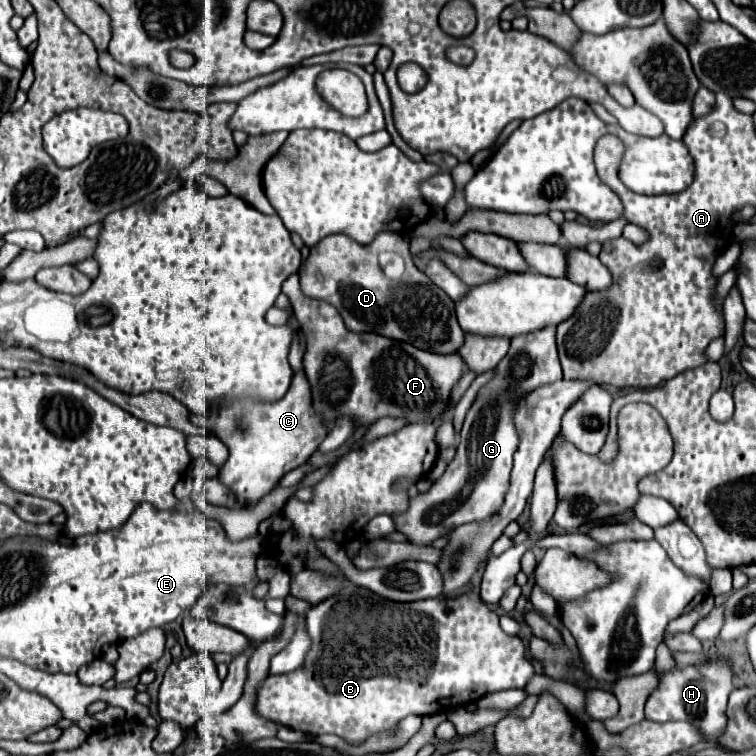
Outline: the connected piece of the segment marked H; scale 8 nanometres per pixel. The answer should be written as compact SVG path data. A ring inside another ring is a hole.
M712 658L710 664L704 666L688 666L684 670L672 670L660 676L658 688L650 694L646 702L646 718L654 722L670 722L682 720L696 726L702 734L702 742L718 744L720 736L726 730L726 704L728 694L732 692L732 670L724 660Z

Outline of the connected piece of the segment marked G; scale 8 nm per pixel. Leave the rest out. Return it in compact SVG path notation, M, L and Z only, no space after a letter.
M550 326L512 338L508 354L494 368L492 380L480 388L466 414L454 460L428 492L410 498L406 514L394 516L398 532L404 532L412 544L430 544L432 540L448 534L454 526L494 514L504 502L512 456L520 444L514 424L518 402L528 396L530 390L558 380L562 380L562 368L556 352L556 328Z

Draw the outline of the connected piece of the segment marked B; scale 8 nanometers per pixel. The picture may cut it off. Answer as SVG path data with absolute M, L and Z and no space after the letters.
M344 582L342 590L334 596L330 596L328 600L320 602L318 606L312 606L306 614L306 622L308 622L308 632L312 636L312 648L306 656L306 662L300 670L288 672L288 674L280 674L280 676L268 676L266 682L260 684L258 688L258 700L256 700L256 712L264 718L270 718L274 722L280 722L288 728L294 730L302 730L306 734L312 732L320 732L320 734L338 734L342 738L346 738L348 742L362 742L366 736L374 734L374 732L382 732L388 728L394 728L402 718L406 718L408 714L418 714L418 716L428 716L428 714L448 714L454 708L472 704L476 700L480 700L484 694L490 692L500 692L500 690L508 690L508 688L524 688L530 678L534 676L534 668L530 664L530 660L526 658L526 646L518 636L508 636L498 622L498 614L494 610L490 610L476 594L462 594L456 598L448 598L448 596L436 596L436 598L426 598L426 600L416 600L416 602L392 602L386 600L366 588L360 588L352 582Z

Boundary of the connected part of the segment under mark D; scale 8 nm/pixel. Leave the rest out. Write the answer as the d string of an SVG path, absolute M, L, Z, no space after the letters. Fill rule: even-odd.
M382 232L368 246L362 246L344 234L332 234L322 240L322 246L311 248L308 258L301 263L298 271L300 290L304 296L332 304L352 332L372 332L414 344L416 348L428 352L456 354L464 344L464 332L456 320L454 302L448 298L448 294L444 294L444 290L440 290L424 272L414 266L408 246L408 234L400 236L394 232ZM384 250L402 254L406 262L406 270L402 274L402 304L390 306L390 302L394 300L394 290L400 286L400 282L386 278L380 270L378 254Z

